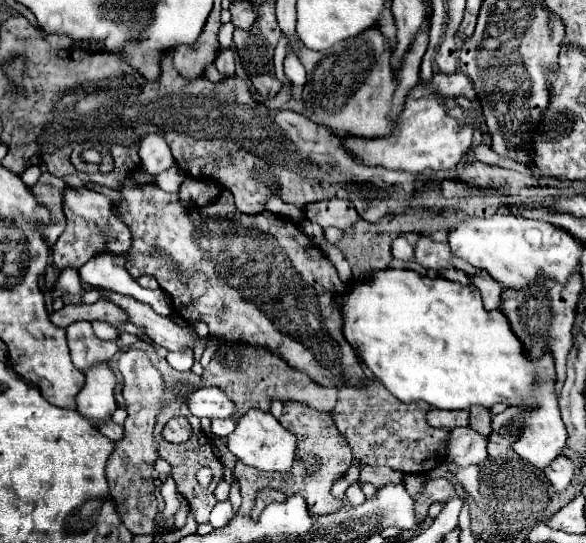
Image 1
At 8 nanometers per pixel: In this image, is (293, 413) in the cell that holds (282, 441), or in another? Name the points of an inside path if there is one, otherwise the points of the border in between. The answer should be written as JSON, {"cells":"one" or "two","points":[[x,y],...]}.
{"cells":"two","points":[[253,468],[267,471],[267,473],[282,473],[287,472],[293,466],[294,458],[296,458],[297,438],[289,430],[286,430],[278,419]]}

